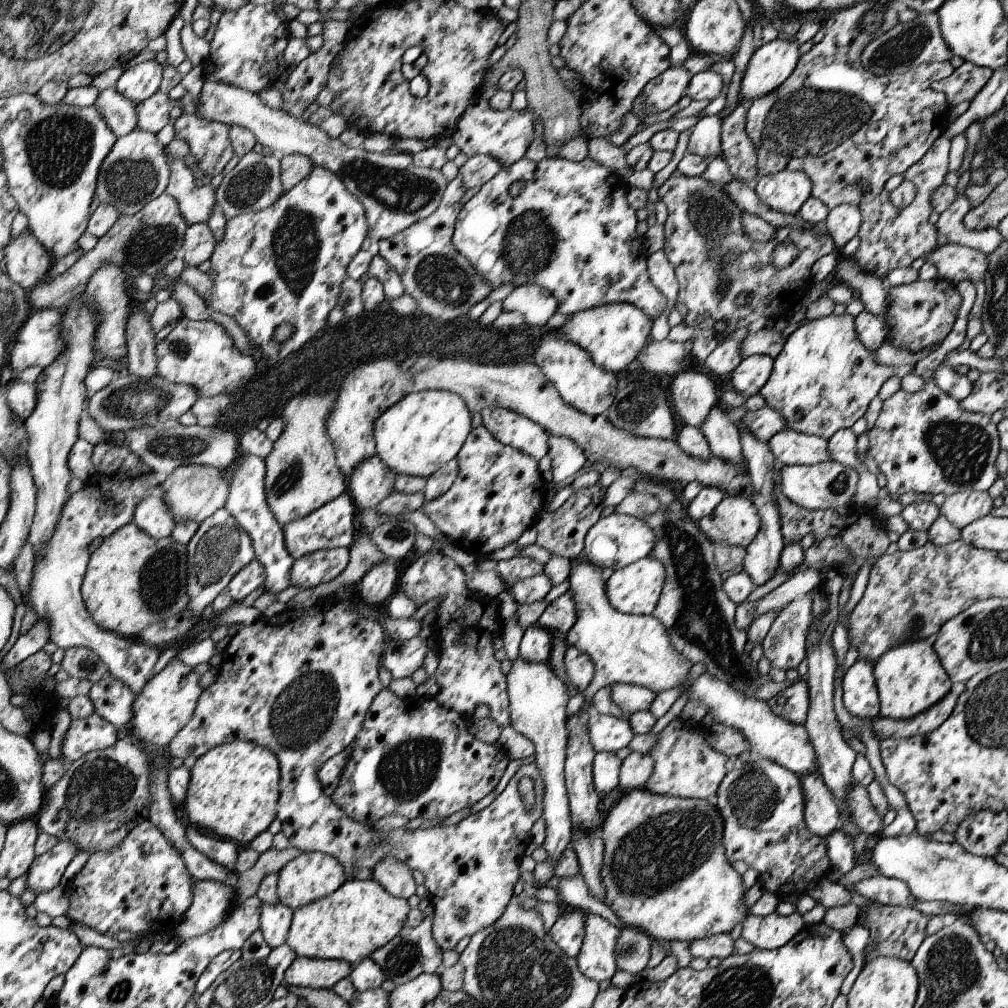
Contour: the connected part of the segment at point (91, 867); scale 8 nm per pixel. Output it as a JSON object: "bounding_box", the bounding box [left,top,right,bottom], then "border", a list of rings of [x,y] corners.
{"bounding_box":[65,820,194,936],"border":[[[150,820],[142,821],[131,829],[128,836],[121,843],[113,847],[110,852],[97,852],[89,856],[88,861],[84,864],[80,872],[70,880],[72,882],[72,890],[68,890],[67,892],[69,909],[65,915],[72,923],[80,922],[80,924],[84,924],[84,926],[88,926],[88,928],[97,930],[100,934],[106,934],[108,936],[113,936],[114,933],[122,932],[122,930],[128,930],[128,932],[134,932],[134,934],[167,934],[170,936],[176,932],[178,926],[182,924],[190,911],[192,901],[194,900],[193,880],[194,878],[192,878],[186,863],[183,861],[183,855],[168,842],[168,839],[163,835],[159,827],[155,823],[150,822]]]}

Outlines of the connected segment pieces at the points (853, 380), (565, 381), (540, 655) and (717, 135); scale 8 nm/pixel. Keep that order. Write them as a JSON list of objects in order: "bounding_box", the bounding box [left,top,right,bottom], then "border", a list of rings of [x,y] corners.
[{"bounding_box":[760,312,908,438],"border":[[[847,312],[840,316],[831,315],[808,320],[806,324],[794,331],[784,343],[780,354],[773,360],[773,369],[766,384],[760,389],[765,406],[777,410],[785,420],[785,428],[805,435],[816,435],[829,438],[840,429],[850,429],[859,419],[864,417],[868,404],[879,394],[881,386],[894,376],[903,376],[908,369],[897,369],[893,366],[878,365],[874,362],[874,354],[861,345],[855,331],[855,318]]]},{"bounding_box":[535,330,618,416],"border":[[[559,330],[542,338],[536,351],[535,363],[544,376],[556,387],[562,400],[581,413],[598,416],[606,414],[617,393],[618,377],[612,371],[596,366],[591,356],[576,343],[570,342]]]},{"bounding_box":[519,626,553,663],"border":[[[525,626],[519,644],[519,656],[531,663],[548,662],[552,652],[553,640],[550,632],[538,626]]]},{"bounding_box":[687,115,721,159],"border":[[[718,115],[705,116],[692,127],[687,152],[707,159],[721,154],[721,119]]]}]

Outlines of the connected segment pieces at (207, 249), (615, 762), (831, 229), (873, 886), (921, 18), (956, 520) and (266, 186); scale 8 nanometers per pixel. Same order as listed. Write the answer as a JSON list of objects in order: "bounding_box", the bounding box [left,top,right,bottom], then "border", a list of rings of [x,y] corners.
[{"bounding_box":[183,223,217,267],"border":[[[207,223],[192,225],[187,230],[184,241],[183,256],[186,266],[198,267],[202,262],[206,262],[212,256],[217,243]]]},{"bounding_box":[592,751,622,796],"border":[[[602,751],[595,754],[592,774],[593,783],[598,794],[605,796],[616,786],[619,786],[621,764],[622,761],[618,759],[616,753]]]},{"bounding_box":[823,204,861,252],"border":[[[843,204],[828,213],[823,224],[832,237],[835,250],[839,252],[858,234],[861,222],[860,209],[854,205]]]},{"bounding_box":[854,874,918,907],"border":[[[882,874],[857,882],[854,885],[854,892],[860,893],[870,901],[876,901],[883,905],[908,907],[918,901],[915,900],[915,896],[903,880]]]},{"bounding_box":[862,13,953,75],"border":[[[937,13],[919,14],[918,18],[905,23],[896,23],[885,33],[874,35],[868,46],[862,51],[862,66],[875,75],[903,75],[911,68],[931,62],[950,61],[953,52],[941,35]]]},{"bounding_box":[939,490,993,530],"border":[[[965,490],[947,496],[939,511],[962,530],[971,522],[991,514],[993,499],[988,491]]]},{"bounding_box":[215,151,285,219],"border":[[[250,151],[222,178],[220,186],[215,191],[215,199],[225,217],[231,219],[238,215],[257,213],[272,206],[285,191],[281,181],[280,155],[269,151]]]}]

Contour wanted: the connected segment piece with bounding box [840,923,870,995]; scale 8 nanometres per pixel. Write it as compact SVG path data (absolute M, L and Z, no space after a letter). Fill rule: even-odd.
M856 923L852 928L841 931L841 933L844 946L847 946L848 952L852 955L852 970L844 978L842 986L840 986L840 994L848 995L860 971L863 969L864 950L870 943L870 931L862 924Z

